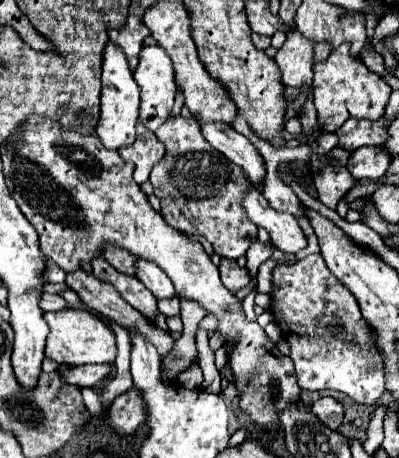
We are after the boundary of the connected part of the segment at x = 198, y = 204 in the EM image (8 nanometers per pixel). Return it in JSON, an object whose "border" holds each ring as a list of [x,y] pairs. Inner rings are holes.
{"border":[[[171,117],[159,127],[159,131],[155,131],[155,135],[165,145],[165,157],[153,167],[151,183],[155,187],[155,195],[161,201],[161,215],[165,217],[165,221],[179,231],[205,237],[219,257],[239,259],[241,255],[245,255],[247,249],[257,241],[257,225],[245,219],[245,211],[241,207],[241,197],[251,187],[243,171],[235,163],[229,163],[225,155],[213,151],[209,143],[205,143],[205,137],[201,135],[201,127],[195,117]]]}

